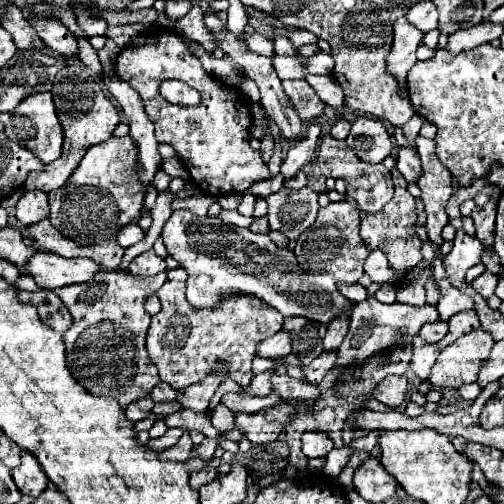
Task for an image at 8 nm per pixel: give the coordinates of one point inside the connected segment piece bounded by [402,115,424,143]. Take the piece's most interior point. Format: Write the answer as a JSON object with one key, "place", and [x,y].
{"place":[411,129]}

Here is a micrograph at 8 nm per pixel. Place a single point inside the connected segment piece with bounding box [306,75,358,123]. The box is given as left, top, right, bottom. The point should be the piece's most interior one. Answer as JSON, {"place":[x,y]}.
{"place":[327,87]}

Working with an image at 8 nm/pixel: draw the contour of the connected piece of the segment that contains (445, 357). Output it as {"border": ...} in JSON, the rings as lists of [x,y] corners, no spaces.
{"border":[[[476,329],[474,333],[466,333],[454,343],[450,343],[438,355],[428,381],[434,387],[450,387],[456,389],[464,383],[474,383],[482,361],[488,359],[488,353],[494,345],[494,339]]]}

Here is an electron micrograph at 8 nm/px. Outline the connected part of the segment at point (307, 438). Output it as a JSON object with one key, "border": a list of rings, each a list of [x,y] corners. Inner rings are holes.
{"border":[[[304,433],[302,435],[302,451],[306,457],[326,457],[328,451],[334,449],[334,443],[324,433]]]}

